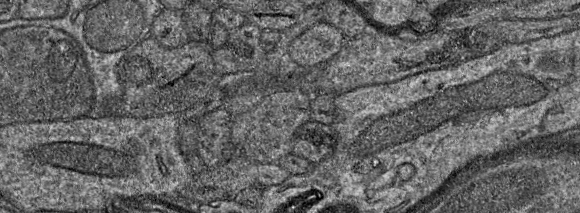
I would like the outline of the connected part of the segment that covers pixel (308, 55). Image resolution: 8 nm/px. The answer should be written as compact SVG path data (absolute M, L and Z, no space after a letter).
M325 21L317 22L289 44L287 62L299 67L319 65L336 55L345 40L335 26Z

